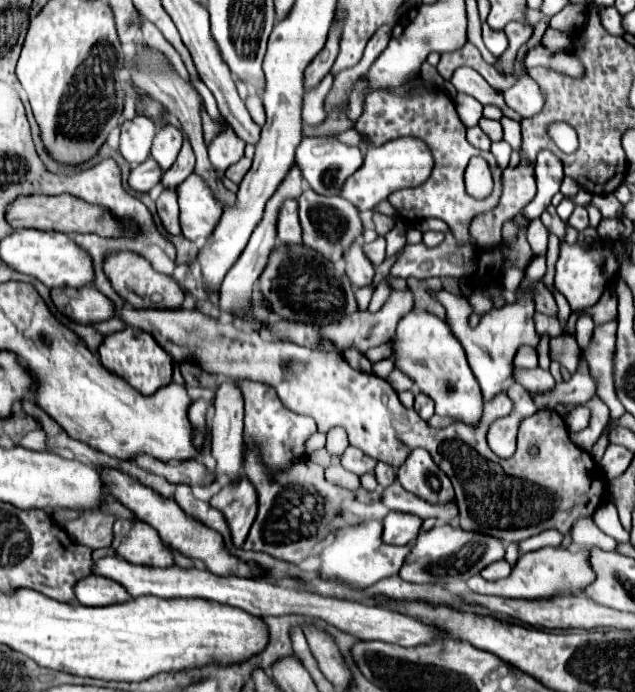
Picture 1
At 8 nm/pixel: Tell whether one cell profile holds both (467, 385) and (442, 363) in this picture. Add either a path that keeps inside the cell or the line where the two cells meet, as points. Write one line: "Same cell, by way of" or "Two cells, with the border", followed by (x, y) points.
Same cell, by way of (465, 378)

